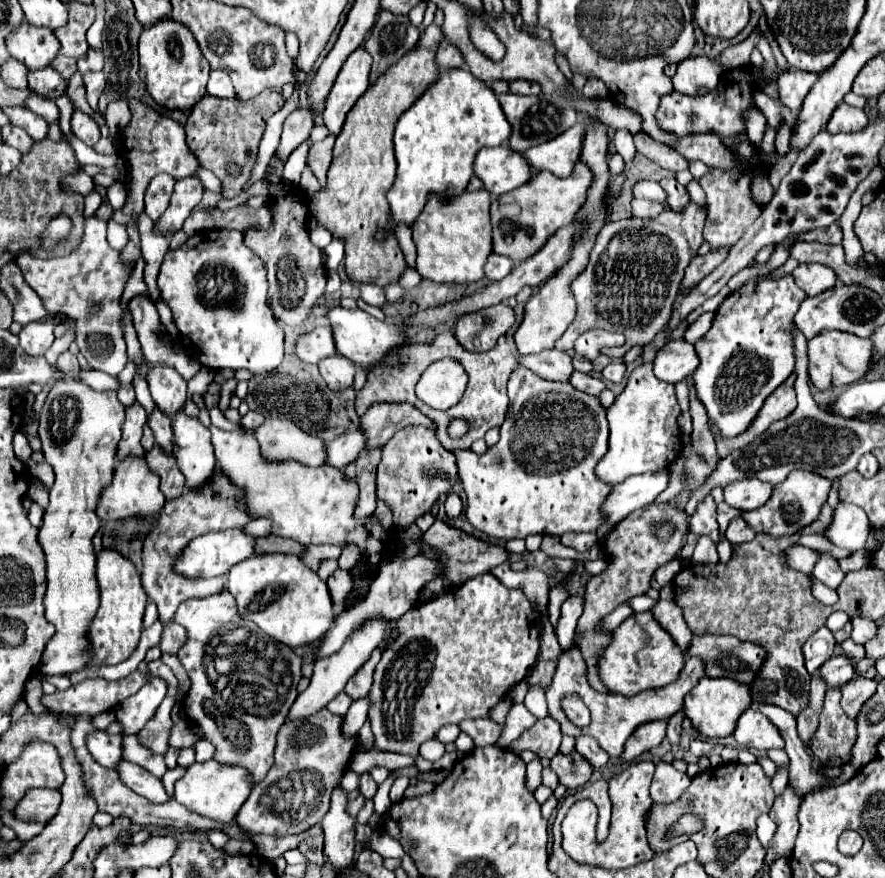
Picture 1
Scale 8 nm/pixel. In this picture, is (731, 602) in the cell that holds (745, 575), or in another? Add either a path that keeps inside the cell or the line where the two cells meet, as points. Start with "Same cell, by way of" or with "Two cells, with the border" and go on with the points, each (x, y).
Same cell, by way of (737, 589)

